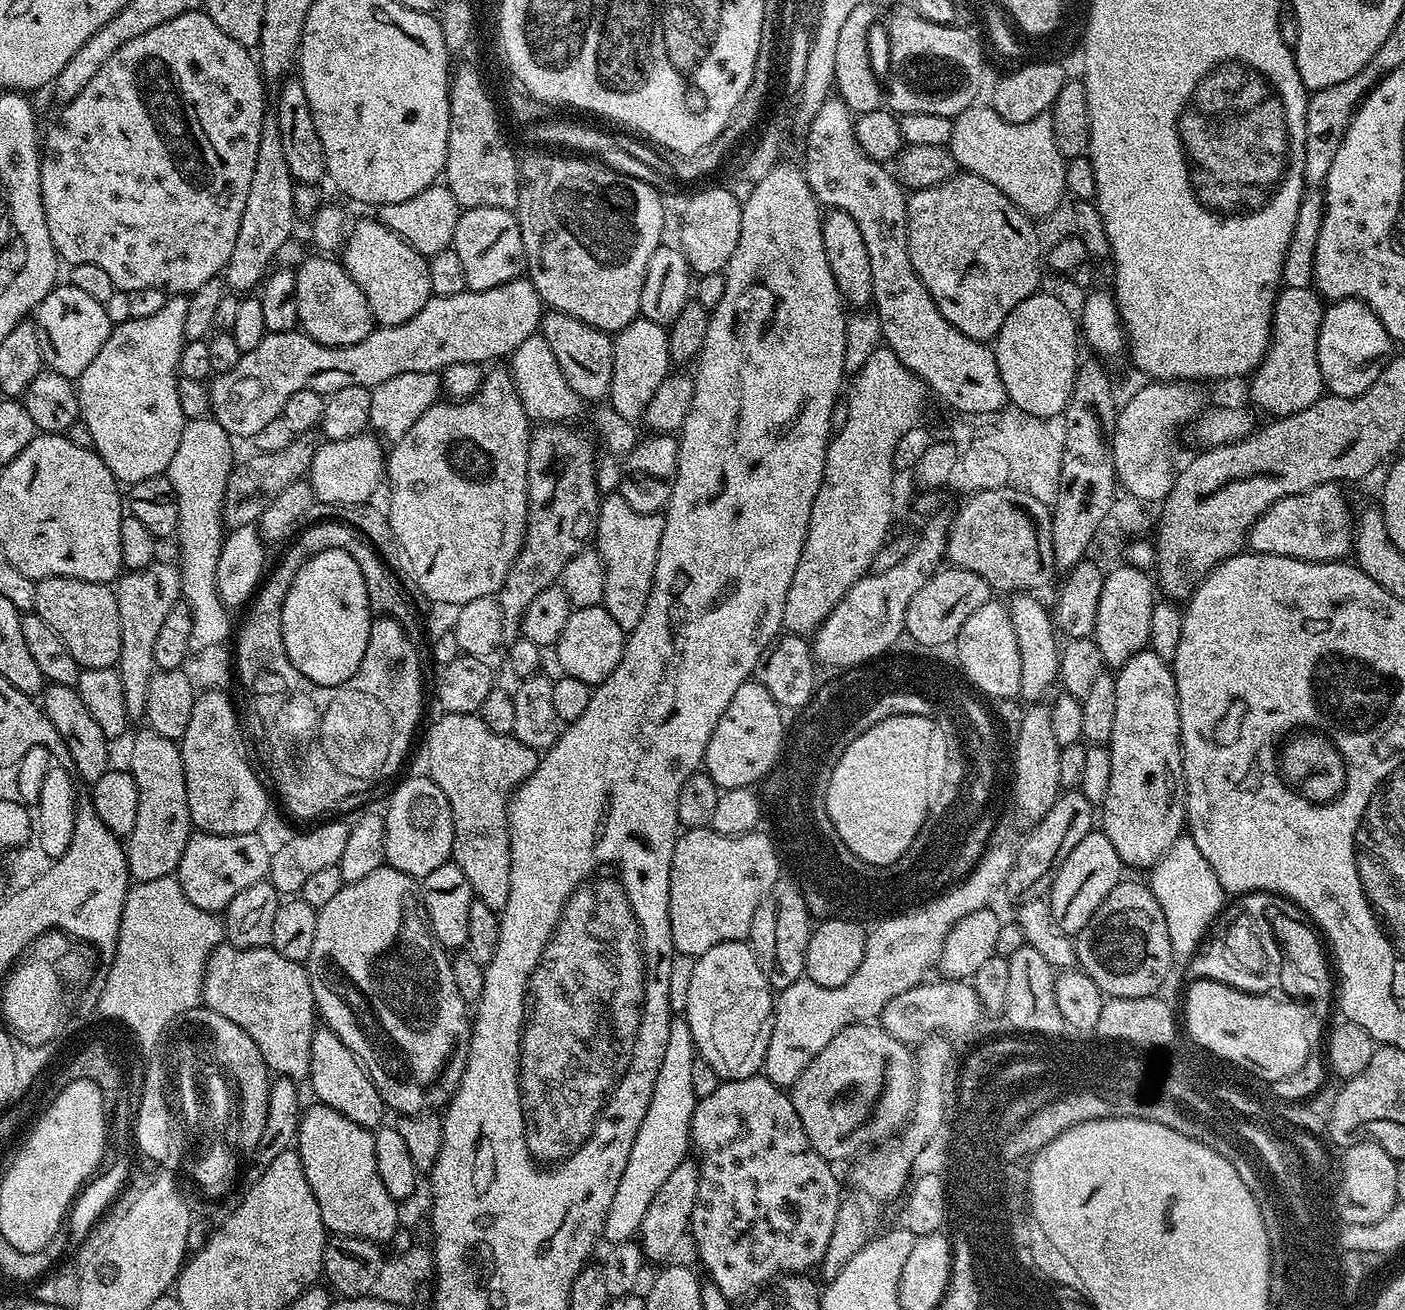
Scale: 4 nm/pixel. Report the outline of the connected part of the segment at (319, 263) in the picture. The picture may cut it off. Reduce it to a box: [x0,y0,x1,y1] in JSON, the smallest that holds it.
[295,254,374,346]

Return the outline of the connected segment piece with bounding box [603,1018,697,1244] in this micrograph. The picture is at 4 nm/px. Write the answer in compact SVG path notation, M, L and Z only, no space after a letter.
M674 1018L646 1117L639 1126L634 1146L631 1147L630 1159L626 1162L618 1190L614 1192L610 1210L607 1211L603 1237L609 1239L609 1243L629 1240L639 1231L642 1218L654 1194L658 1192L658 1187L666 1182L674 1167L680 1165L689 1155L693 1112L697 1102L694 1086L691 1085L691 1071L695 1059L696 1051L688 1023L684 1018Z

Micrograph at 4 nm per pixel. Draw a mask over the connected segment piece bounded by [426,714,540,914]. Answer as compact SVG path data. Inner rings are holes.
M444 714L440 720L435 721L431 726L433 728L429 730L428 741L426 741L426 747L430 752L430 766L427 775L436 783L438 790L442 790L442 794L446 794L446 802L450 802L452 825L454 826L451 859L462 870L462 874L466 874L466 882L470 882L473 897L482 902L486 902L486 906L490 906L490 910L494 910L499 914L504 911L506 898L510 898L510 830L508 829L508 802L512 793L515 792L516 787L526 778L530 778L530 774L534 774L534 770L540 764L540 756L536 750L516 740L516 737L513 735L503 736L502 734L494 734L494 730L490 730L490 726L486 726L486 722L482 722L479 715L476 714Z

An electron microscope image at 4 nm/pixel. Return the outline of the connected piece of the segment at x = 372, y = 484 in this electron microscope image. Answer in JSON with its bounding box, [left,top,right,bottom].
[306,434,386,504]

